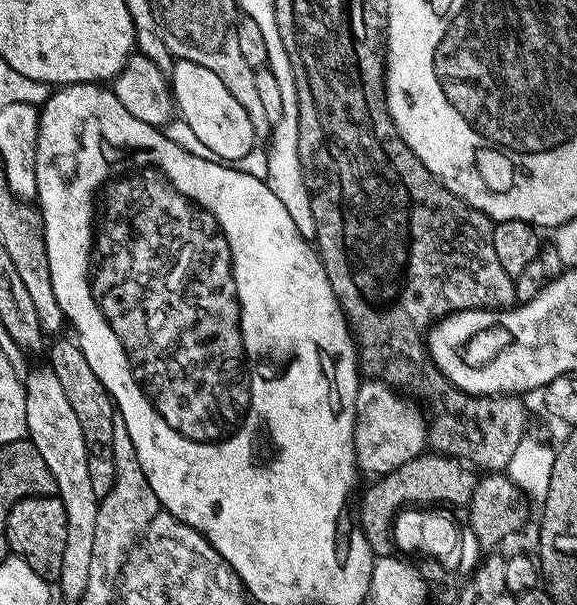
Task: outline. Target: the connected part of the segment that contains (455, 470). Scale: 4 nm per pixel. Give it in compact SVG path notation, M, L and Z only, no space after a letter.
M423 455L396 467L375 481L378 482L370 486L362 497L358 521L362 524L361 536L366 537L370 544L371 554L386 555L392 549L391 525L399 510L413 505L426 507L432 503L429 501L451 501L454 505L465 506L473 494L476 477L465 464L451 458Z

